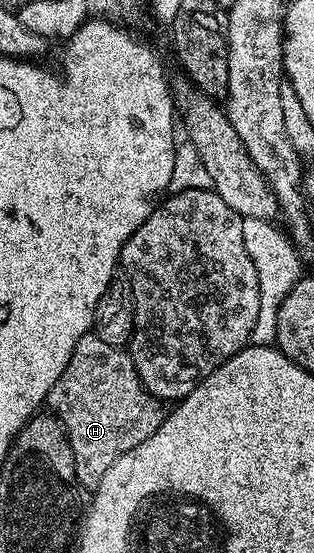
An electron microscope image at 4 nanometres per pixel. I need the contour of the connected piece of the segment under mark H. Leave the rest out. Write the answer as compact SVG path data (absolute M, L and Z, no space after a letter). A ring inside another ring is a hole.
M93 333L76 341L76 349L72 349L72 357L68 357L64 373L60 373L60 381L52 385L48 407L66 430L74 454L76 477L84 489L98 487L104 473L108 473L124 453L136 449L140 441L148 441L167 417L167 412L162 411L163 400L144 389L129 350L108 345L108 341L100 341Z

